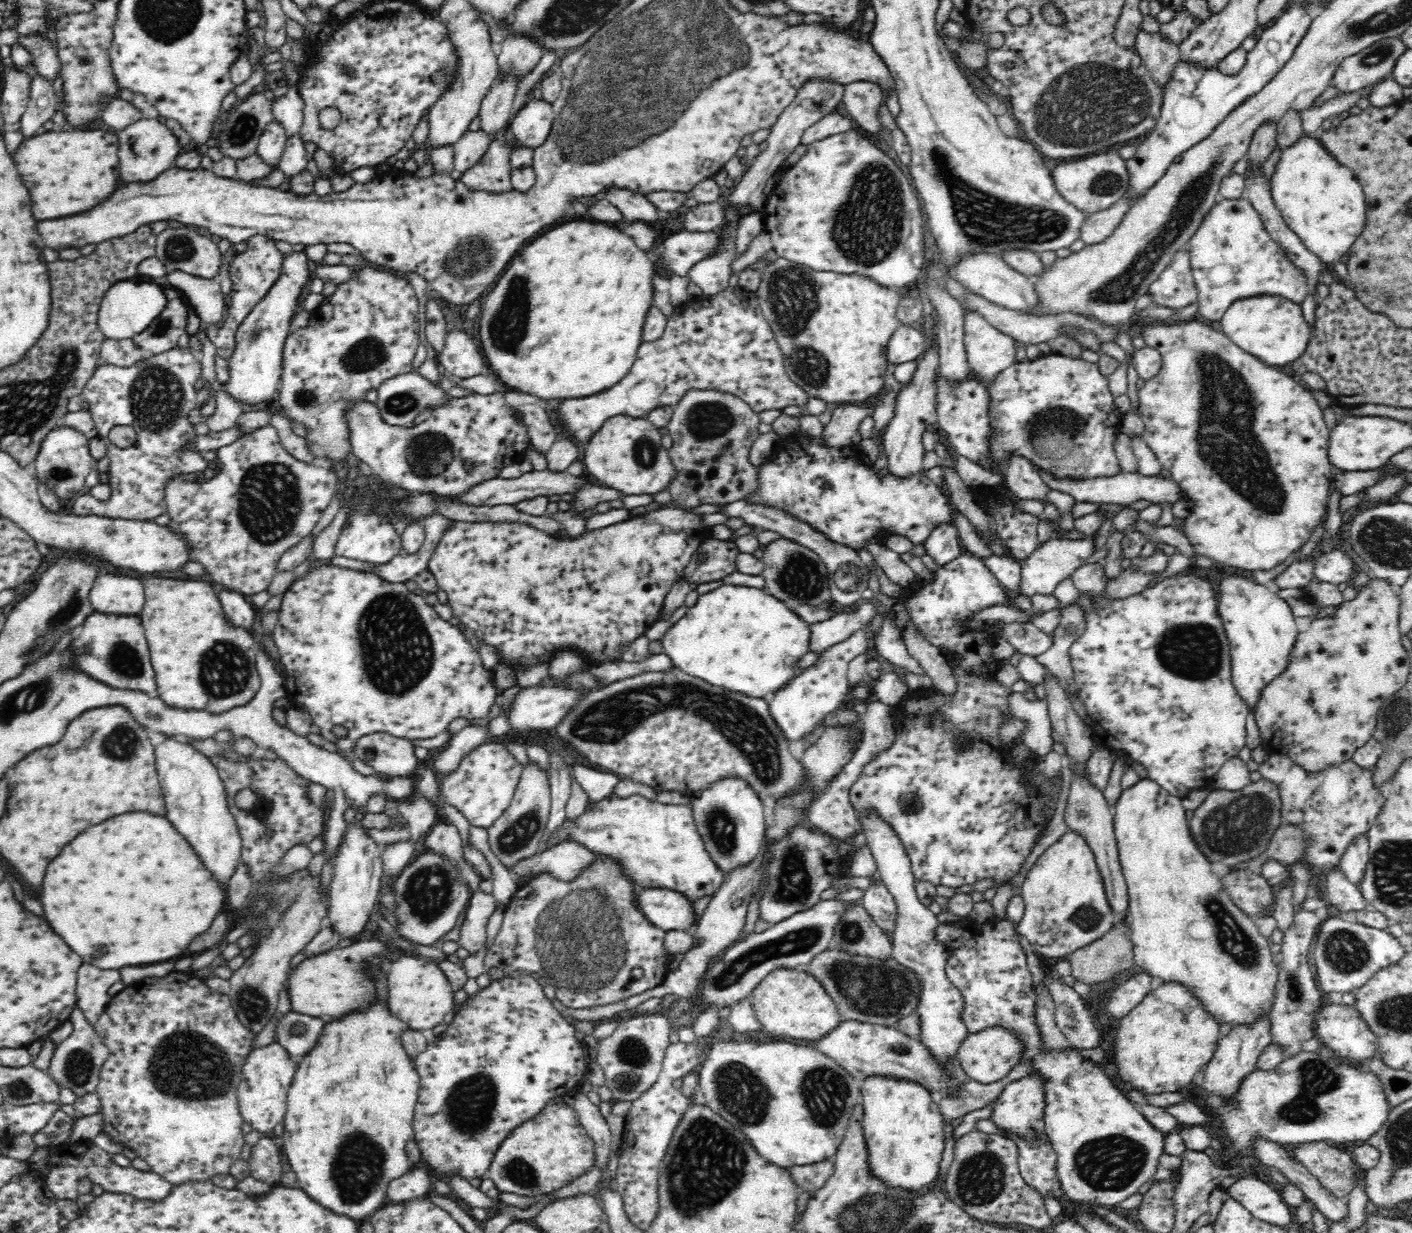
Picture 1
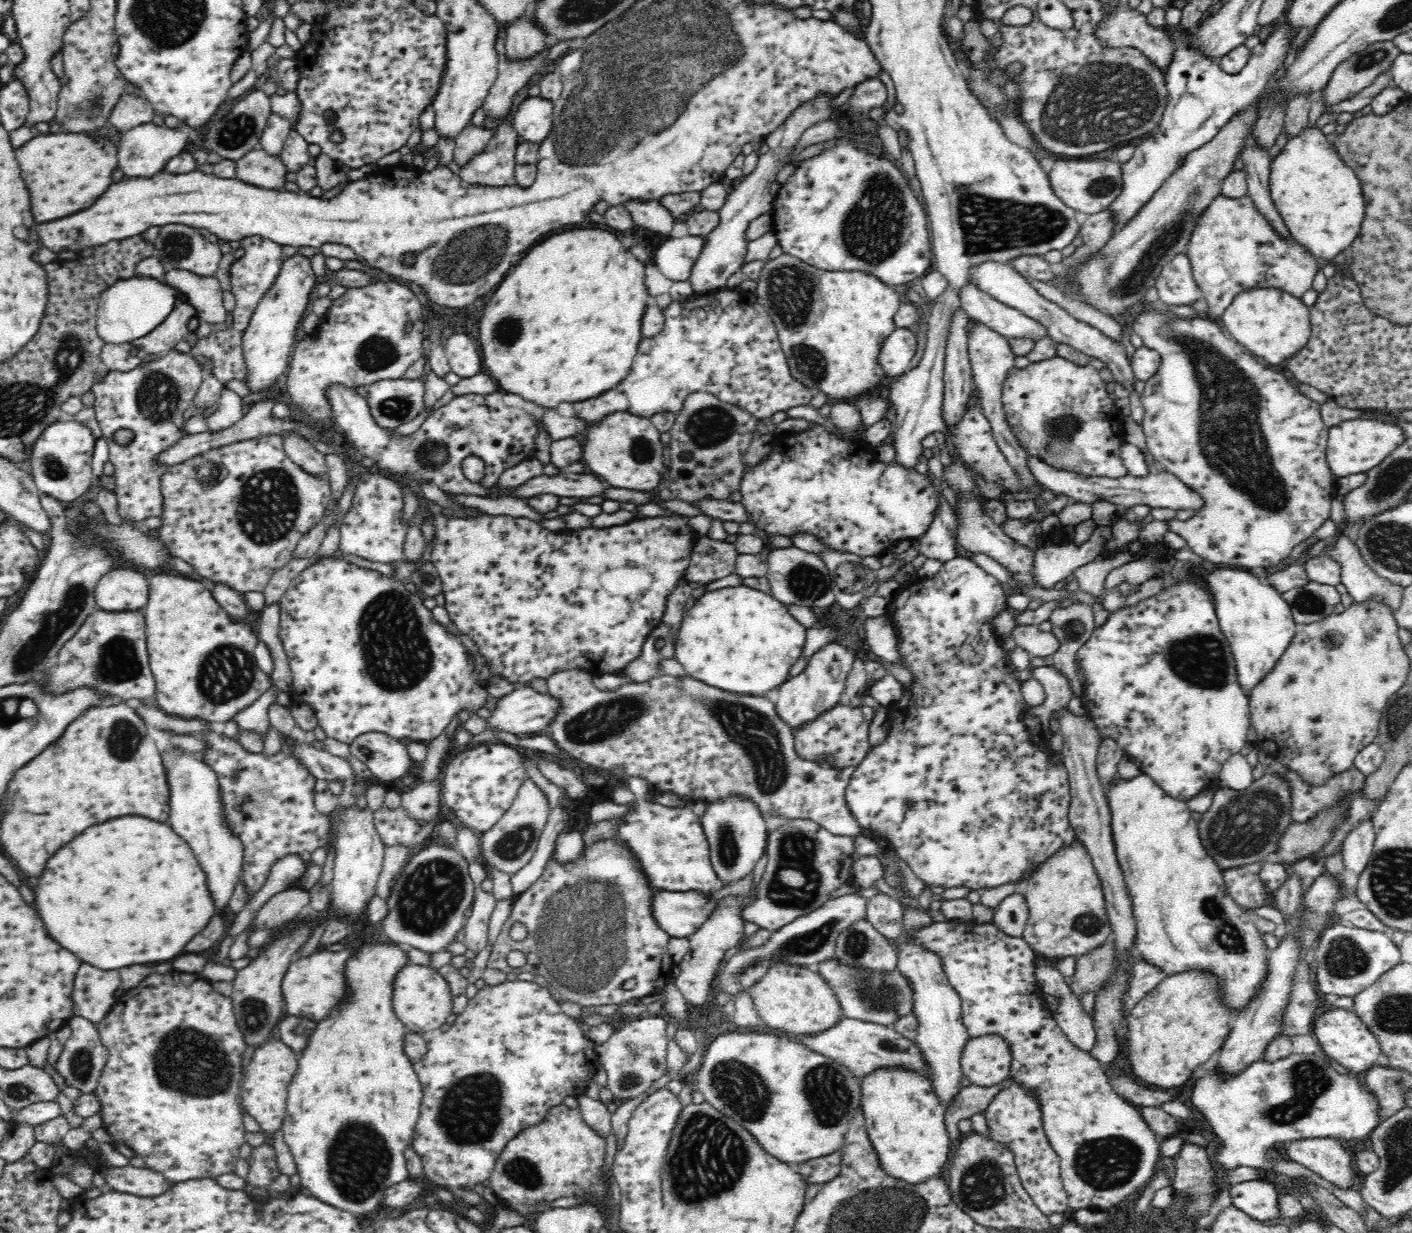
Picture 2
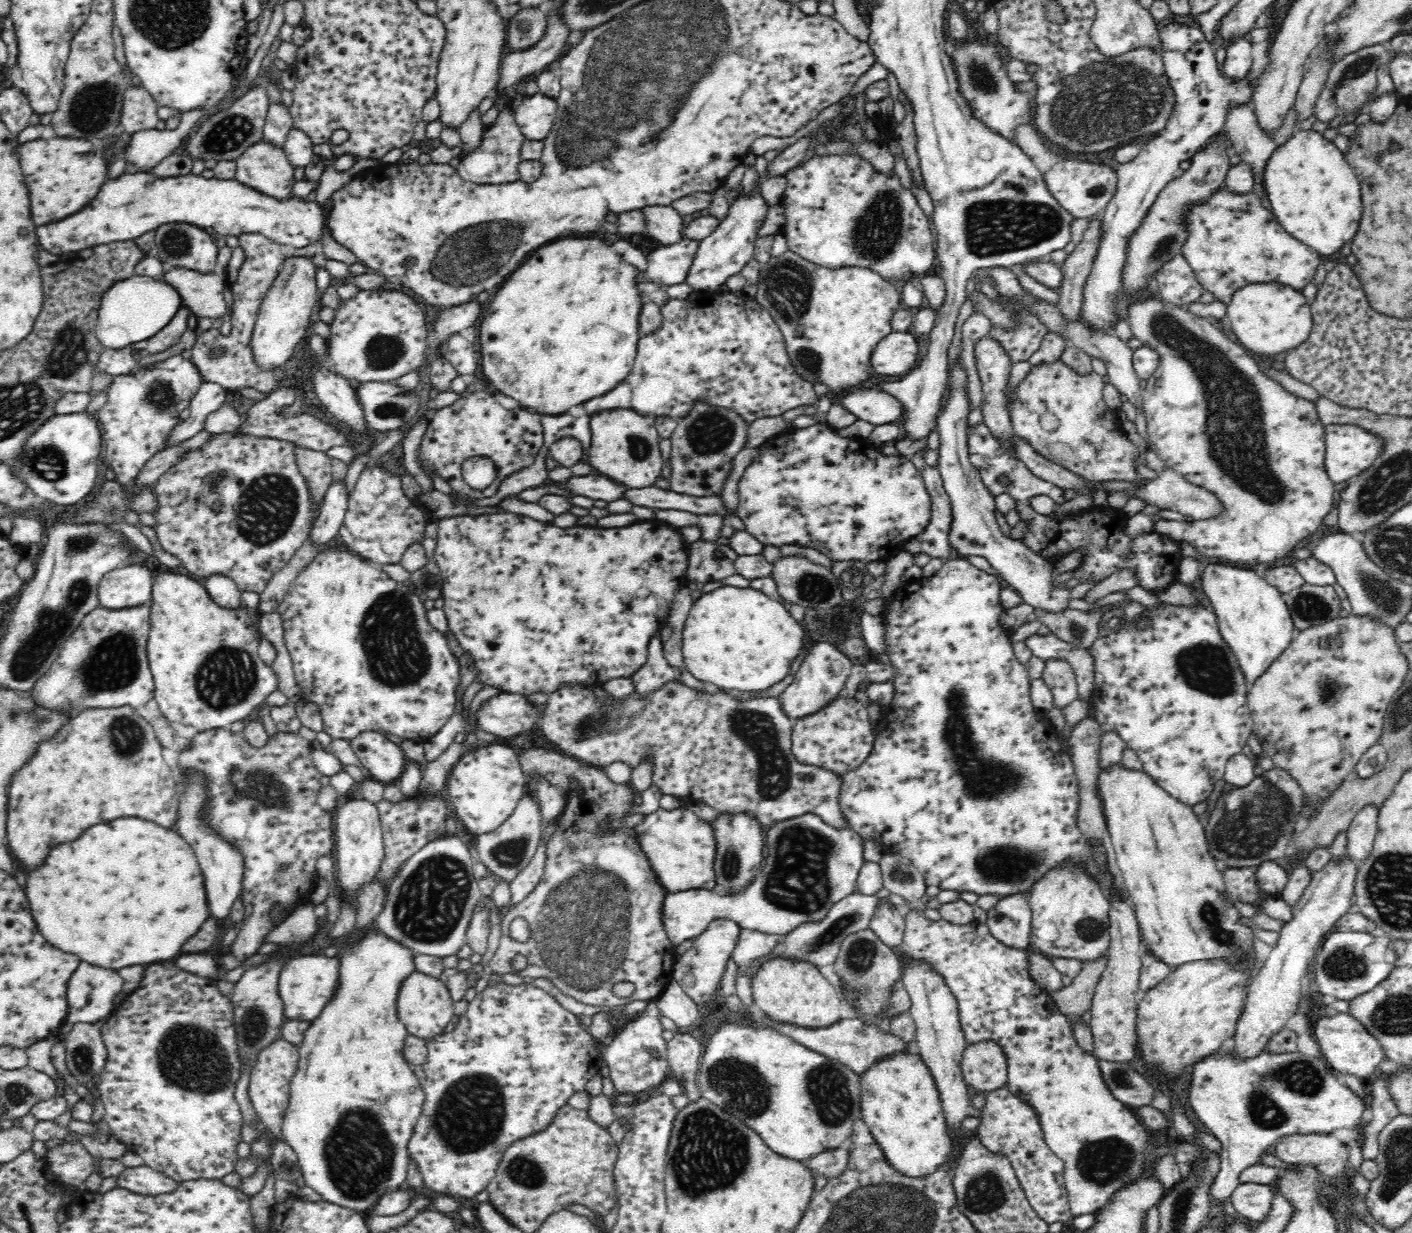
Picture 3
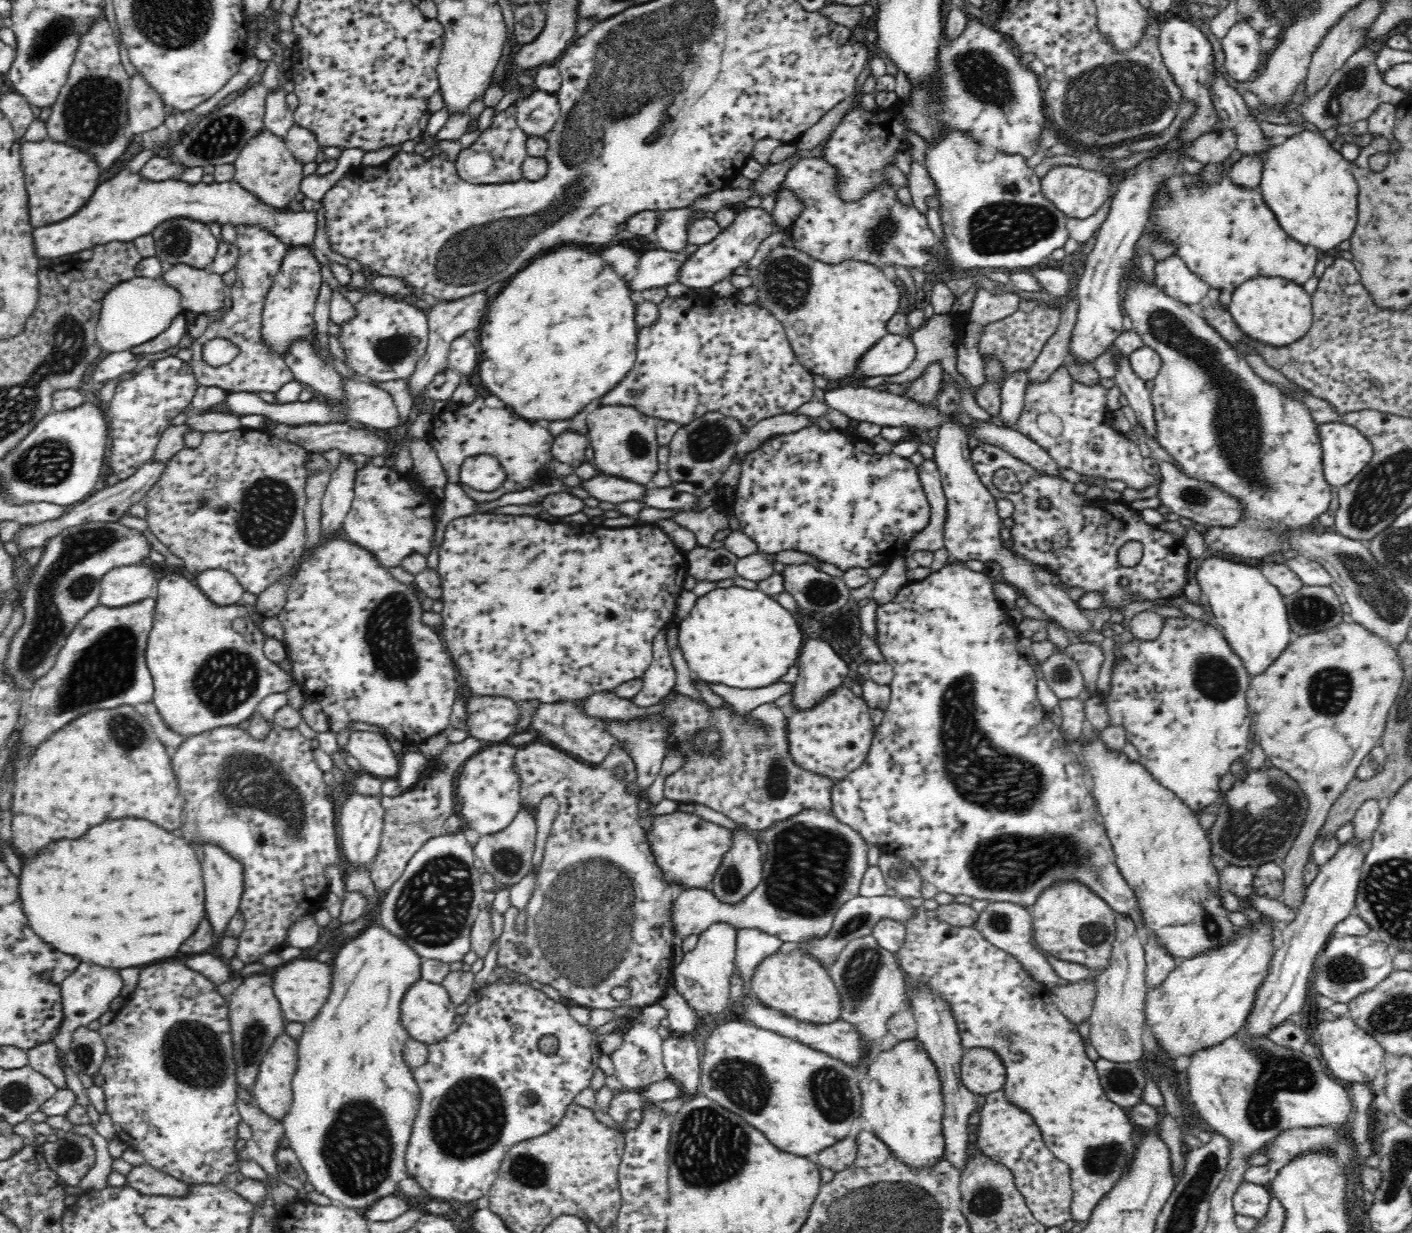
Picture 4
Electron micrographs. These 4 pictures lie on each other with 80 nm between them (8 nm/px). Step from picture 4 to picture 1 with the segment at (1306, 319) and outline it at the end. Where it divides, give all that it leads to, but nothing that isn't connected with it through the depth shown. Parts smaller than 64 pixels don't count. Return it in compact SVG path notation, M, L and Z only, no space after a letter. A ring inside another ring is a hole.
M1260 296L1232 303L1220 319L1220 324L1221 332L1233 343L1270 367L1282 367L1290 362L1294 364L1303 356L1311 340L1311 329L1304 319L1302 308L1280 297Z

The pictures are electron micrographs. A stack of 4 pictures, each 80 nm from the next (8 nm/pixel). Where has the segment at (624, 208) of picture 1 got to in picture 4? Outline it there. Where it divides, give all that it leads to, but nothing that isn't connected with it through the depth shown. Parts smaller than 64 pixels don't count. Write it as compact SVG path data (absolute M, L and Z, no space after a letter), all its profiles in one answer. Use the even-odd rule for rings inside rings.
M685 208L657 211L658 224L653 233L662 249L678 252L686 248L689 219L698 211L692 212Z

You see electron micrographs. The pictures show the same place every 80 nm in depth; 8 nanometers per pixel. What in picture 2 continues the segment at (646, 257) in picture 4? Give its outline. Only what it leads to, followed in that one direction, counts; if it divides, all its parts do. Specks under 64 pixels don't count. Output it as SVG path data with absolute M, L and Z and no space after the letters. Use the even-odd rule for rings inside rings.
M704 236L668 237L650 262L670 280L684 281L689 278L693 265L702 255L706 242Z

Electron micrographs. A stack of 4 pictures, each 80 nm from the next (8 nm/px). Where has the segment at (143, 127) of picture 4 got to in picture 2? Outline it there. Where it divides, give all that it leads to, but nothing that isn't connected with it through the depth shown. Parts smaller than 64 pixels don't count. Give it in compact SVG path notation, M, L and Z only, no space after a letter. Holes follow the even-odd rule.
M124 92L109 112L107 122L112 124L116 130L126 132L134 125L152 121L154 112L151 104L143 95L135 96L134 93Z

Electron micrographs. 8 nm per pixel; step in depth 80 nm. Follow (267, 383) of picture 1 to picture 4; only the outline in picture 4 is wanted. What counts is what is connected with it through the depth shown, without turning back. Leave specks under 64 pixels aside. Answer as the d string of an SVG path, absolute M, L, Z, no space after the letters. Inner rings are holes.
M309 245L289 246L282 267L272 282L261 312L261 344L278 359L285 359L294 342L315 332L315 305L322 284L321 265Z

